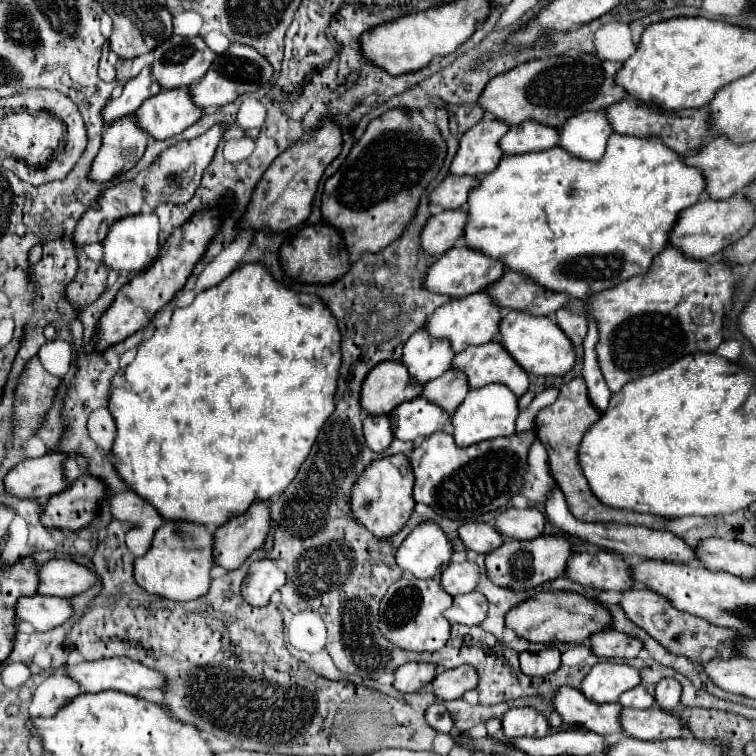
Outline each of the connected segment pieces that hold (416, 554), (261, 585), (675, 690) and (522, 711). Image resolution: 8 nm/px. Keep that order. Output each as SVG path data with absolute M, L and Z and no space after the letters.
M424 521L412 529L396 551L396 561L420 579L436 579L448 567L454 553L454 541L442 531L438 523Z
M258 559L250 565L250 571L242 583L242 595L250 605L268 605L274 591L286 583L286 573L276 567L272 559Z
M664 677L656 685L656 705L666 711L672 711L676 707L676 703L680 701L680 693L682 693L680 683L672 677Z
M516 707L502 717L506 737L546 737L548 721L534 707Z

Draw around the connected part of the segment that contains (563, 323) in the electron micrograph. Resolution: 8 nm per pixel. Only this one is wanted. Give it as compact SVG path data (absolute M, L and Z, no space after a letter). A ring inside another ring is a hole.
M560 309L556 313L558 325L560 329L570 337L570 341L574 343L574 347L580 347L584 337L586 337L586 317L582 313L574 313L570 309Z

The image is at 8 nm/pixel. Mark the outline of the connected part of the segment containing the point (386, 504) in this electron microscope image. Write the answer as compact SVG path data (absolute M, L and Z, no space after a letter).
M404 453L378 459L372 465L368 465L366 471L356 481L350 509L354 517L362 525L366 525L368 531L374 533L376 537L392 537L408 523L410 513L414 511L416 503L412 497L412 485L414 485L412 465Z

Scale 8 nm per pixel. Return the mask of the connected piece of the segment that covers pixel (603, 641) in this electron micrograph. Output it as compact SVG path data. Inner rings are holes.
M614 629L594 633L590 639L592 639L594 655L608 657L608 659L634 659L644 647L638 637L632 637Z

